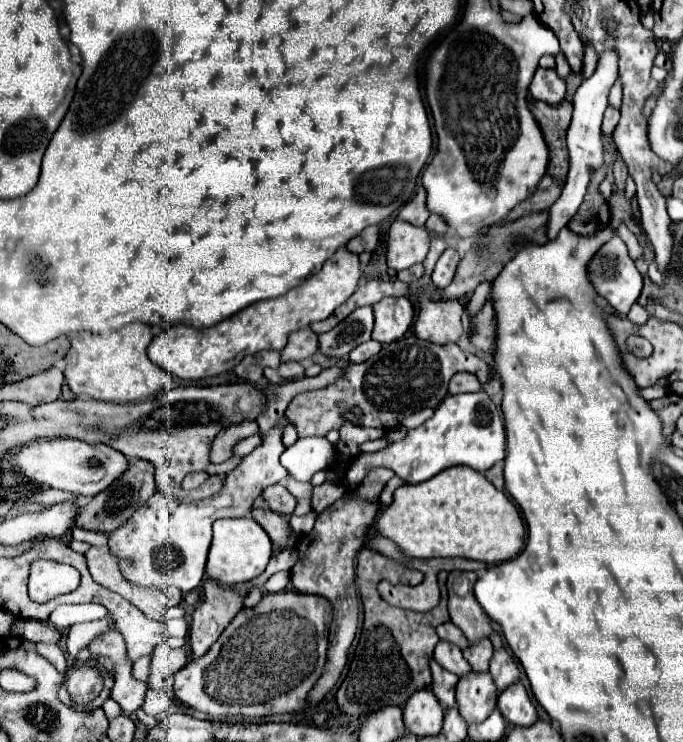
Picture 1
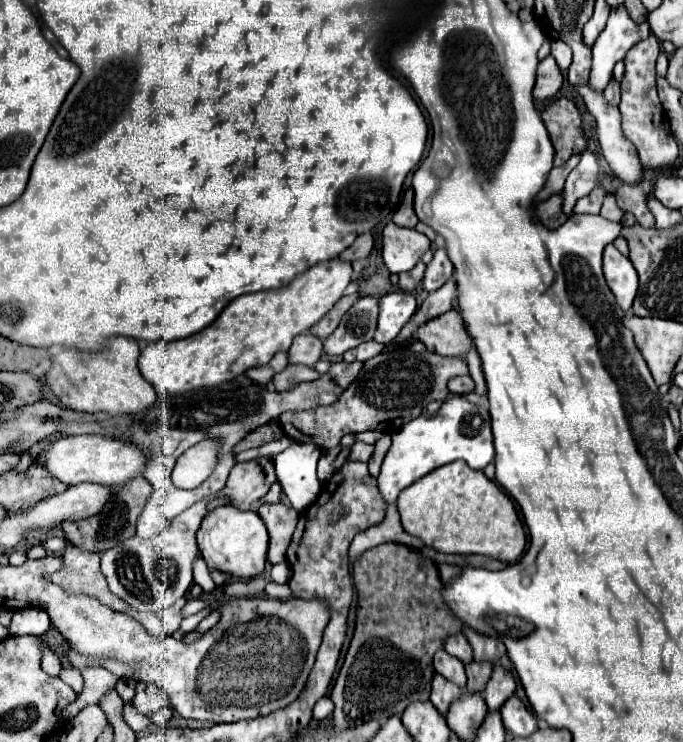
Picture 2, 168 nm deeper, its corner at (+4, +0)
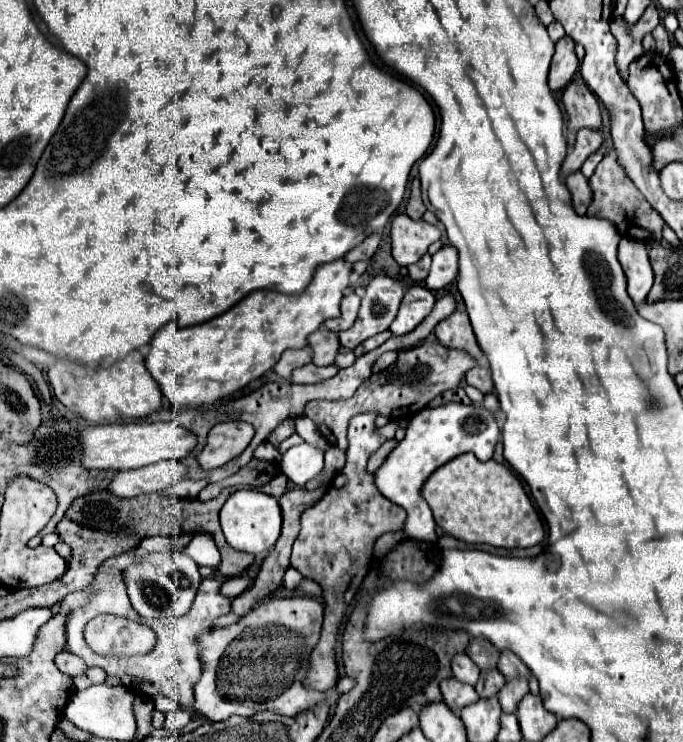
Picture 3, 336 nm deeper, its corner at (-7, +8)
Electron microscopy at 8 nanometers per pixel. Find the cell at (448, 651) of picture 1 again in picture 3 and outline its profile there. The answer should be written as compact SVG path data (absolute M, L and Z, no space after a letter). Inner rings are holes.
M457 654L451 664L453 664L453 676L459 682L465 682L465 684L471 684L471 686L477 684L481 670L479 670L477 664L473 664L473 660L467 654Z

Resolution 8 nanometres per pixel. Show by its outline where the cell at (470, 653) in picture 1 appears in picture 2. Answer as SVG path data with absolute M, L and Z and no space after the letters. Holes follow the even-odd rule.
M488 662L466 664L466 676L468 676L466 690L468 692L482 692L488 678L490 678L490 672L492 672L492 664L488 664Z

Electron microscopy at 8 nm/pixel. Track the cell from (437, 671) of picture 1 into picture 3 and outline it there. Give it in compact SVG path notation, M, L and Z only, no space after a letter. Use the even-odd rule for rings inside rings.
M447 678L447 680L441 682L441 694L443 694L443 702L455 714L459 714L461 708L465 708L465 706L469 706L469 704L473 704L473 702L479 700L479 696L477 696L477 692L475 692L473 686L463 684L463 682L455 680L455 678Z

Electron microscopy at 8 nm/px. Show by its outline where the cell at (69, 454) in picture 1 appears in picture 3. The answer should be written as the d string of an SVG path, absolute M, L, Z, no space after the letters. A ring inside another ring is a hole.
M131 422L131 424L101 424L89 426L79 436L83 446L83 466L99 470L135 470L161 460L187 456L195 446L195 434L175 422Z

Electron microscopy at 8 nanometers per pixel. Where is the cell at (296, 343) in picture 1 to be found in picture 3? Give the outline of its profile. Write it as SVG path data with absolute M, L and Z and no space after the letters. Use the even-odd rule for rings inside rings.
M319 328L309 336L309 346L313 348L313 364L315 366L331 366L339 352L339 338L335 332L327 328Z

